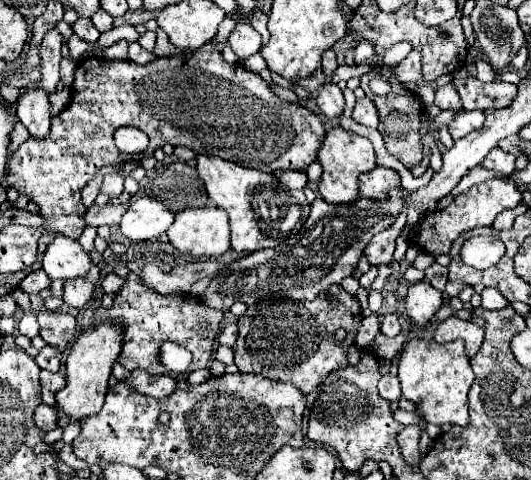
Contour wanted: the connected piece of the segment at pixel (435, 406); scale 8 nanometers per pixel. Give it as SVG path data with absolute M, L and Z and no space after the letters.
M412 339L402 351L398 363L402 395L412 401L426 423L468 427L468 389L474 381L470 359L464 353L462 339L440 345L434 339Z

